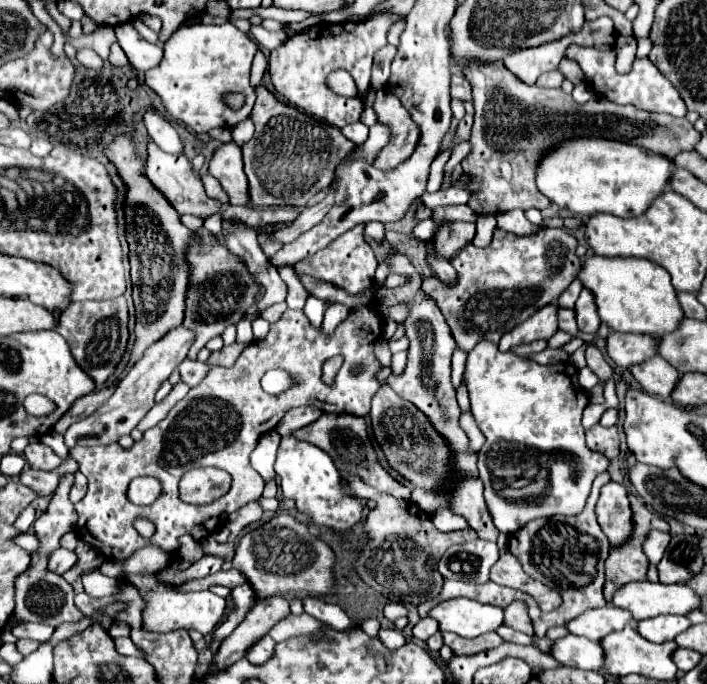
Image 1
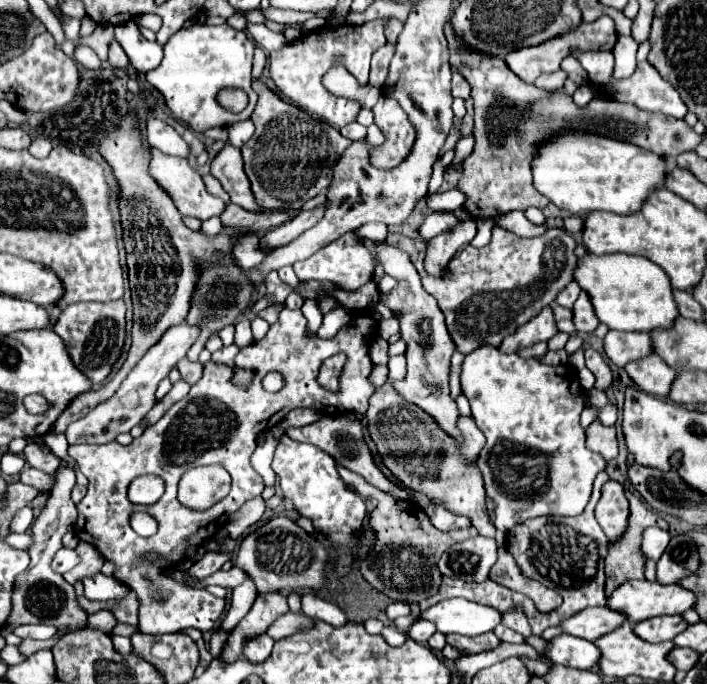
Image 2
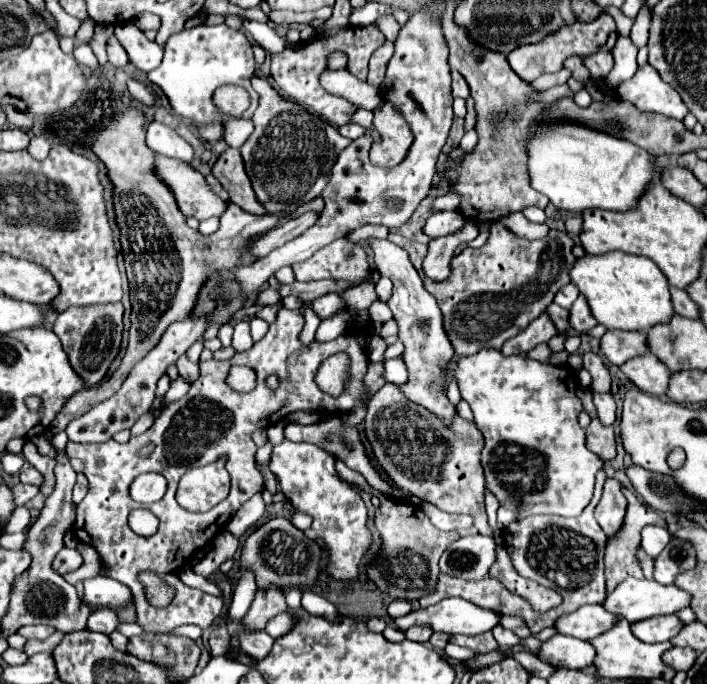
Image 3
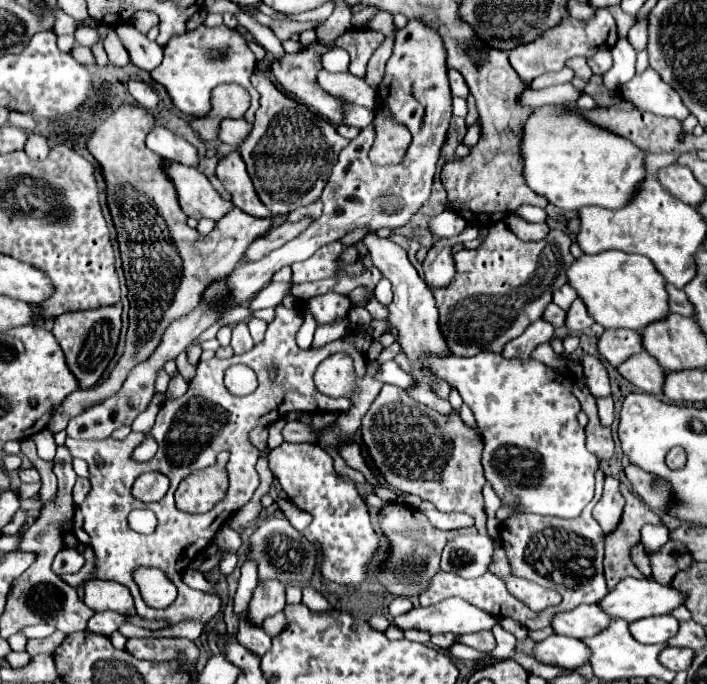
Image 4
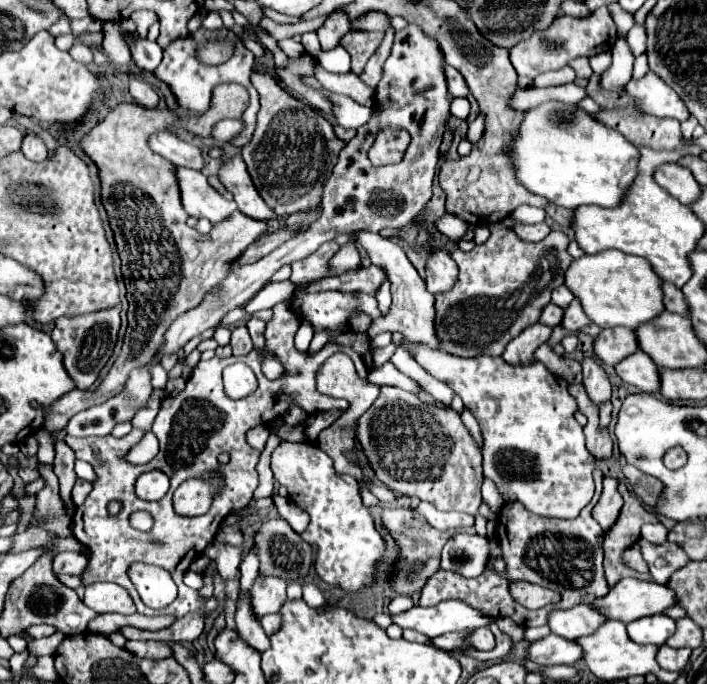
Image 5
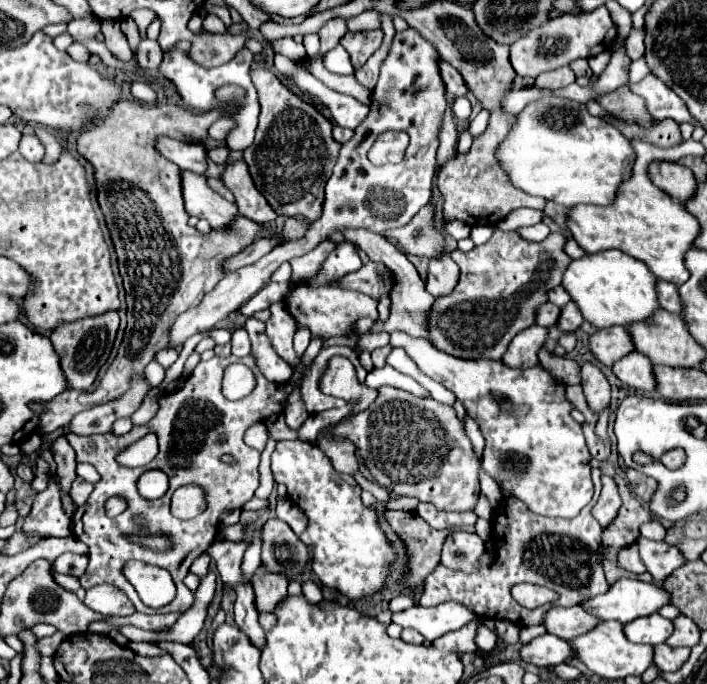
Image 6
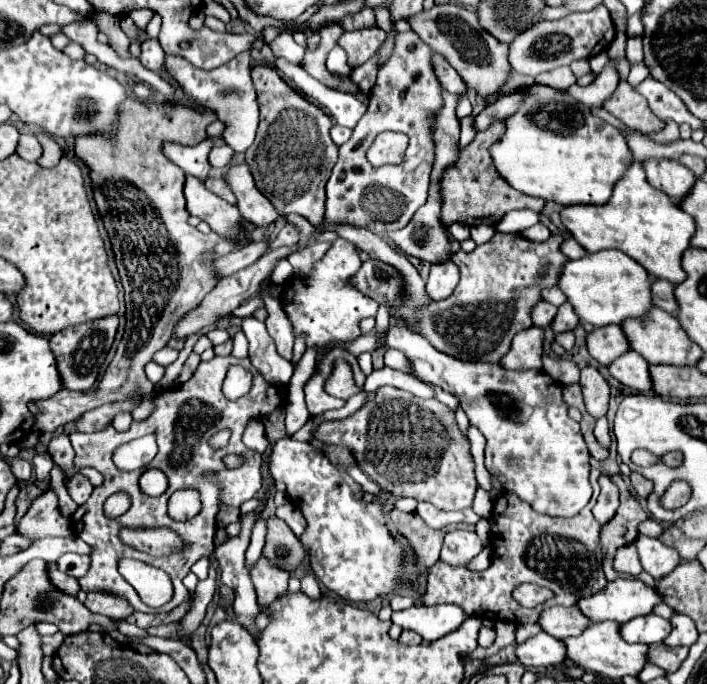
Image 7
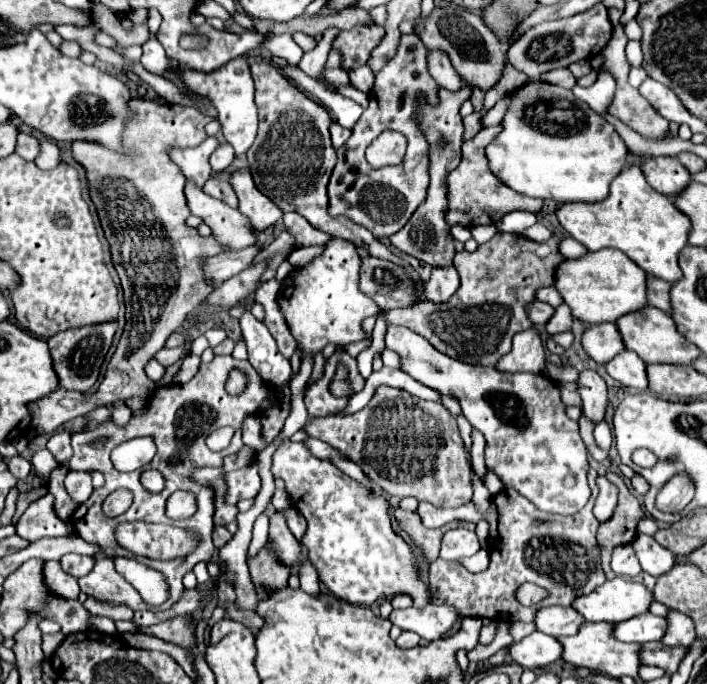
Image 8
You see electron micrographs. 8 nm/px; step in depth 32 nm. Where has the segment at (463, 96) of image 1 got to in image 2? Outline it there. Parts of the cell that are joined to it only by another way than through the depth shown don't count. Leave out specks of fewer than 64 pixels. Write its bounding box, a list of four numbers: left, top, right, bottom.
[452,72,470,100]

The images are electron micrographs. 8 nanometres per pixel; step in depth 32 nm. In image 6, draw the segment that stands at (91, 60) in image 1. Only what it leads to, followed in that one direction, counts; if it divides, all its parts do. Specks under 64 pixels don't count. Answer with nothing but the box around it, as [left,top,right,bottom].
[66,42,90,62]

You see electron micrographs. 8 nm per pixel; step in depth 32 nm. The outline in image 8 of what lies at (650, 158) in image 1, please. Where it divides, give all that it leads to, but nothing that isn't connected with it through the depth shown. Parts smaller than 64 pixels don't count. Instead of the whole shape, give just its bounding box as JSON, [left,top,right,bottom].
[486,82,630,202]

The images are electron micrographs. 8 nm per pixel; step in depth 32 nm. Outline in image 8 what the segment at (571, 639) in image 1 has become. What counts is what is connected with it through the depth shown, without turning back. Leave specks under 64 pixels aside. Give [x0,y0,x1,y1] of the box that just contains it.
[510,632,562,668]

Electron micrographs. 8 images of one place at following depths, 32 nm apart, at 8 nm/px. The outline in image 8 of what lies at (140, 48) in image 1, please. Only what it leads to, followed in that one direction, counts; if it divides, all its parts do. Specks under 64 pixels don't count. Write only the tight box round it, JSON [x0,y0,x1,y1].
[140,38,170,76]

